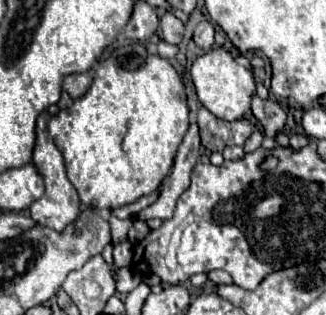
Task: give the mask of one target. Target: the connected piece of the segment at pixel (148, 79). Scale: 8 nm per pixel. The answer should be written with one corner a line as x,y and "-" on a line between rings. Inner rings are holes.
139,43
125,45
99,63
91,89
83,97
79,97
67,111
51,117
47,125
49,133
63,153
67,177
85,205
93,209
121,207
153,193
163,183
189,127
189,107
183,89
179,73
165,57
151,55

